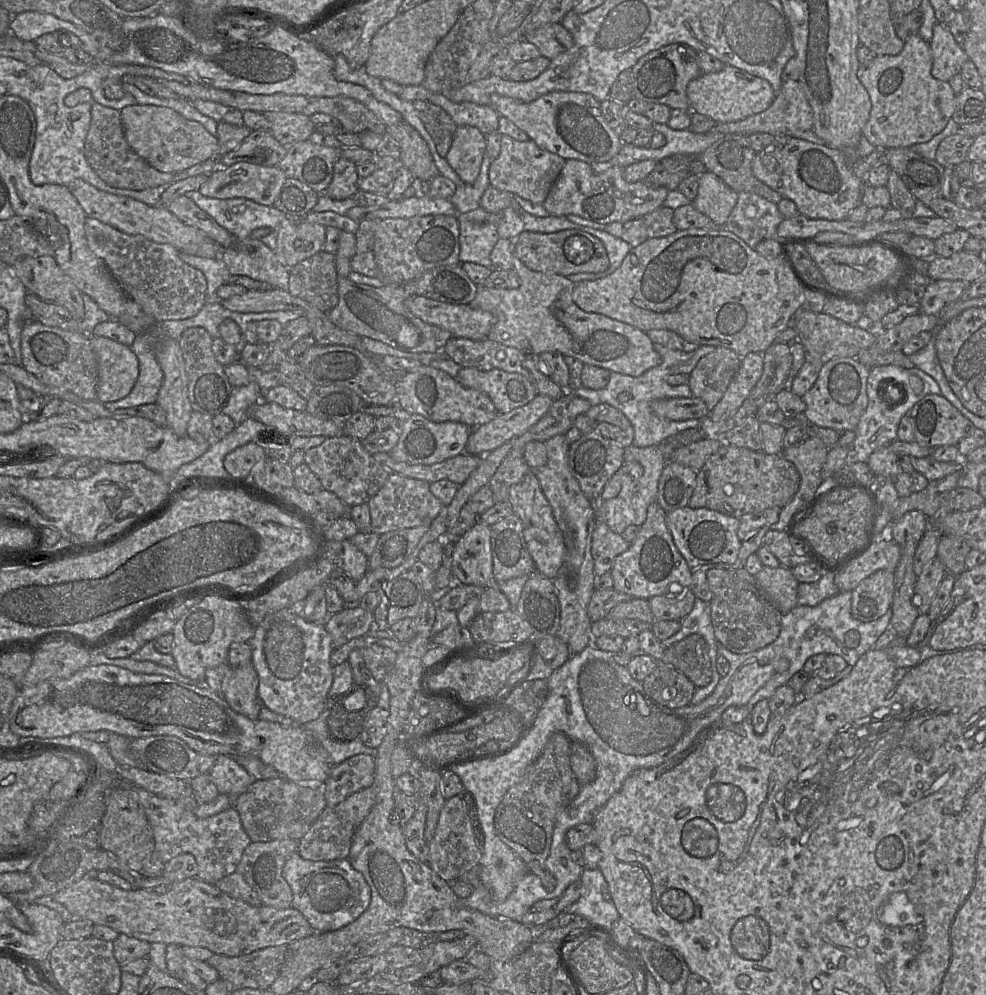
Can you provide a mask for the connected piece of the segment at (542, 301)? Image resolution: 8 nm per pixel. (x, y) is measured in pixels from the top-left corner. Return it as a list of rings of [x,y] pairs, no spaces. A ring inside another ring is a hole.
[[[513,256],[512,264],[520,281],[518,288],[479,289],[469,303],[471,307],[496,317],[487,339],[536,355],[560,352],[584,365],[632,377],[638,377],[661,363],[661,357],[646,332],[602,314],[580,309],[572,299],[575,283],[568,277],[532,271],[516,256]]]

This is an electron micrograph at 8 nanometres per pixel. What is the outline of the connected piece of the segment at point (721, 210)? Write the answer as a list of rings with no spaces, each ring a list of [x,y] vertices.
[[[706,170],[700,175],[698,193],[691,204],[717,225],[724,226],[737,199],[738,192]]]

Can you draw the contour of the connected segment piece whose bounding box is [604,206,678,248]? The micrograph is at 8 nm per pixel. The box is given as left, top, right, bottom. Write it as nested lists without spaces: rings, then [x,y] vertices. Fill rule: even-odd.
[[[661,206],[651,213],[626,222],[612,222],[604,231],[627,242],[632,248],[650,238],[664,237],[678,229],[673,223],[674,210]]]

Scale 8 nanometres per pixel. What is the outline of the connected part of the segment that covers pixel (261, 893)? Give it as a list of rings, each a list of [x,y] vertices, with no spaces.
[[[278,839],[265,842],[250,842],[245,848],[236,867],[245,881],[258,894],[261,904],[277,909],[291,907],[292,890],[282,875],[287,859],[298,850],[298,841],[294,839]]]

